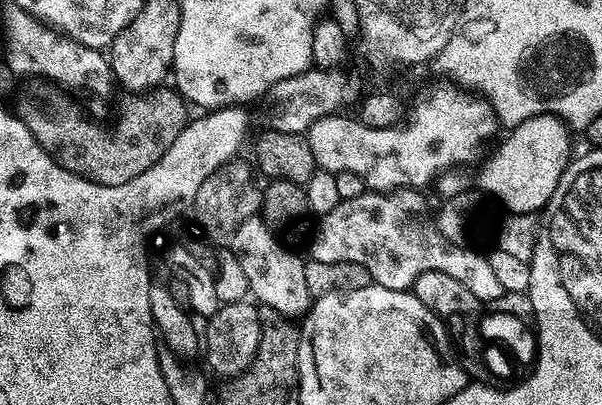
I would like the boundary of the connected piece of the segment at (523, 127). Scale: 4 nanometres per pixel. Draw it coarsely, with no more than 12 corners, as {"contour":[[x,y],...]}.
{"contour":[[548,113],[516,125],[478,166],[508,214],[538,214],[572,160]]}

